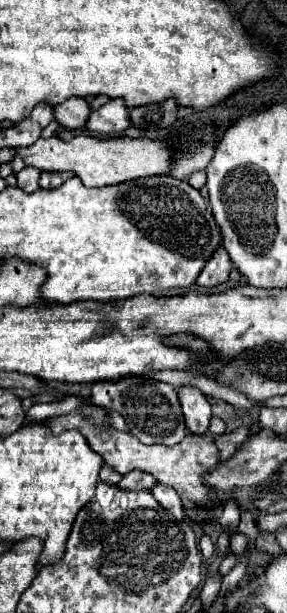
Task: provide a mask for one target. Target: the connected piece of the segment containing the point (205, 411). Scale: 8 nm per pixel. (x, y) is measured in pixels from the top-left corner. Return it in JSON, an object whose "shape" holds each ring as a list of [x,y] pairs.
{"shape":[[[180,386],[178,396],[182,402],[188,430],[192,434],[206,434],[210,420],[212,420],[212,408],[206,396],[194,386]]]}

